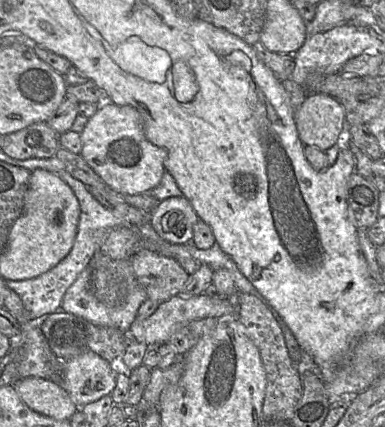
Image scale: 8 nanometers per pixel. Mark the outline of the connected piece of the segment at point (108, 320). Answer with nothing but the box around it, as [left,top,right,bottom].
[60,251,147,333]

